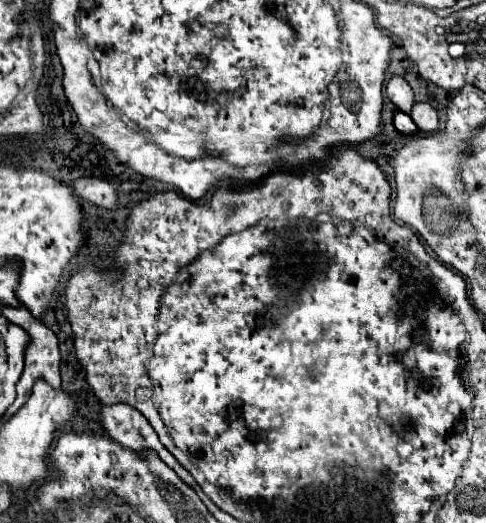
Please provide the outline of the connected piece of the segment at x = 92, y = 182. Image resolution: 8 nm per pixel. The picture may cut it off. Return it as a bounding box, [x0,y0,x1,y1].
[72,178,116,208]

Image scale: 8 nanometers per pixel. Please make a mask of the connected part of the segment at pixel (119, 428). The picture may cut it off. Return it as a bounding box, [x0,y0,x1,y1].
[102,404,178,472]

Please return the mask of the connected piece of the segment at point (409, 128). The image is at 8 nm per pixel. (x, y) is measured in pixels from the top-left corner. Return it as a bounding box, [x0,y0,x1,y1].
[394,110,418,134]

